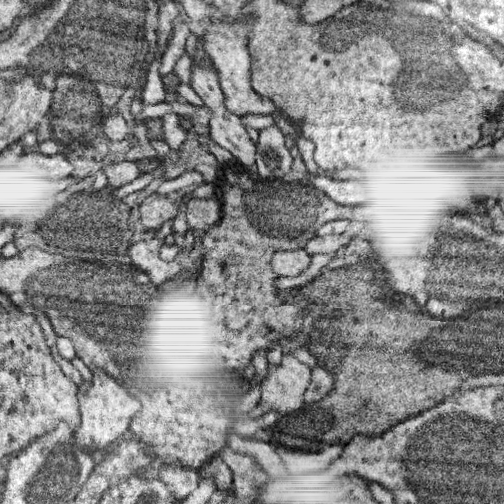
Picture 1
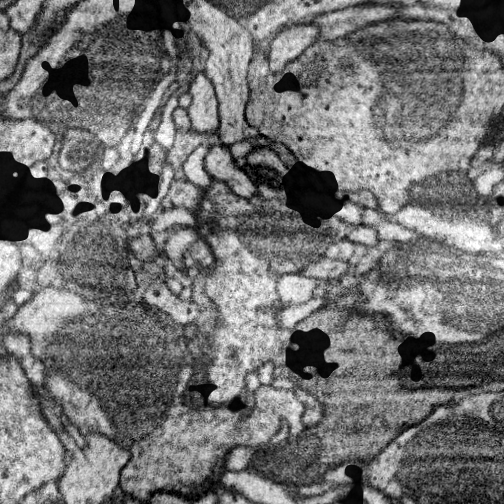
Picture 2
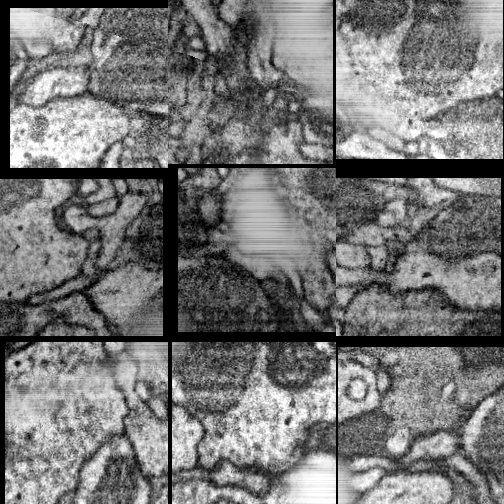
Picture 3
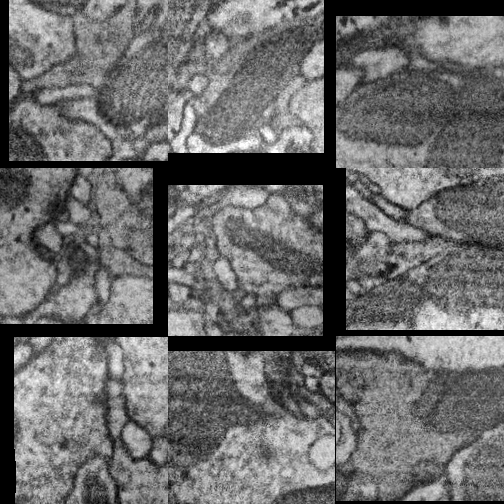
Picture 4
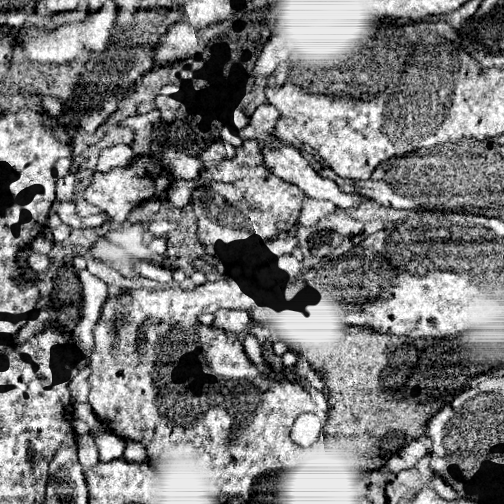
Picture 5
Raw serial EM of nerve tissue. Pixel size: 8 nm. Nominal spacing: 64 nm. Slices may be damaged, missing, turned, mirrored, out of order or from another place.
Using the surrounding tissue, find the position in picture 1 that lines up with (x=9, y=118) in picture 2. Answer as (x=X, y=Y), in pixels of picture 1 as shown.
(x=8, y=68)

